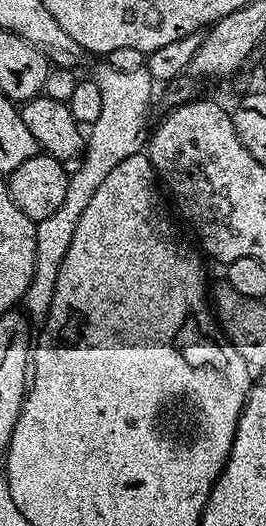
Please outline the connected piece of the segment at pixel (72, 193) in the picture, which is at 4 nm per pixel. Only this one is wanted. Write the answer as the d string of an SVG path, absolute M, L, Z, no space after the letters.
M100 64L96 68L94 79L102 94L102 114L90 125L90 131L86 136L86 155L75 165L76 172L74 168L68 177L66 199L62 201L62 206L58 206L58 210L54 210L50 218L39 221L36 226L34 274L30 278L30 286L22 301L23 311L36 322L43 321L50 310L62 258L66 258L66 250L70 250L78 218L82 218L82 210L86 210L90 198L94 198L94 190L102 186L110 170L114 170L114 166L118 166L122 158L130 158L130 154L139 152L142 148L140 131L143 130L144 119L148 116L148 103L152 100L154 87L153 78L147 67L140 66L127 72L124 68L111 68L108 64Z

